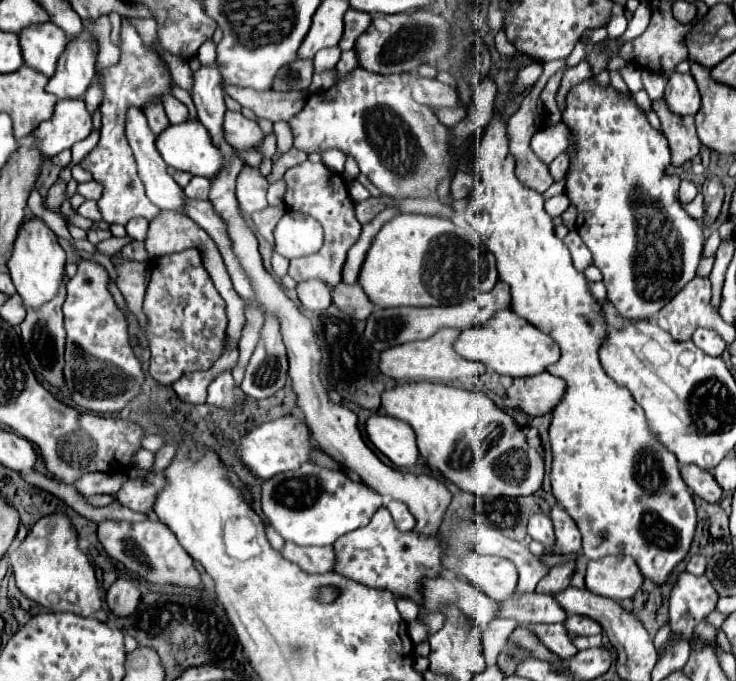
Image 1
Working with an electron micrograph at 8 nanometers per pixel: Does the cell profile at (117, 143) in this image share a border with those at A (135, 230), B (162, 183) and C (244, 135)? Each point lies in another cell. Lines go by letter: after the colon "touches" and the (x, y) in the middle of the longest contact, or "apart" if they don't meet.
A: touches (138, 217)
B: touches (134, 158)
C: apart

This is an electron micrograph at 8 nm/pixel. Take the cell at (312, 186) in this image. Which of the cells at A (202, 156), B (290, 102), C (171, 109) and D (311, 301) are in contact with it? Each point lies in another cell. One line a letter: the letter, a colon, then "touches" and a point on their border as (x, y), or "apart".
A: apart
B: apart
C: apart
D: touches (318, 279)

